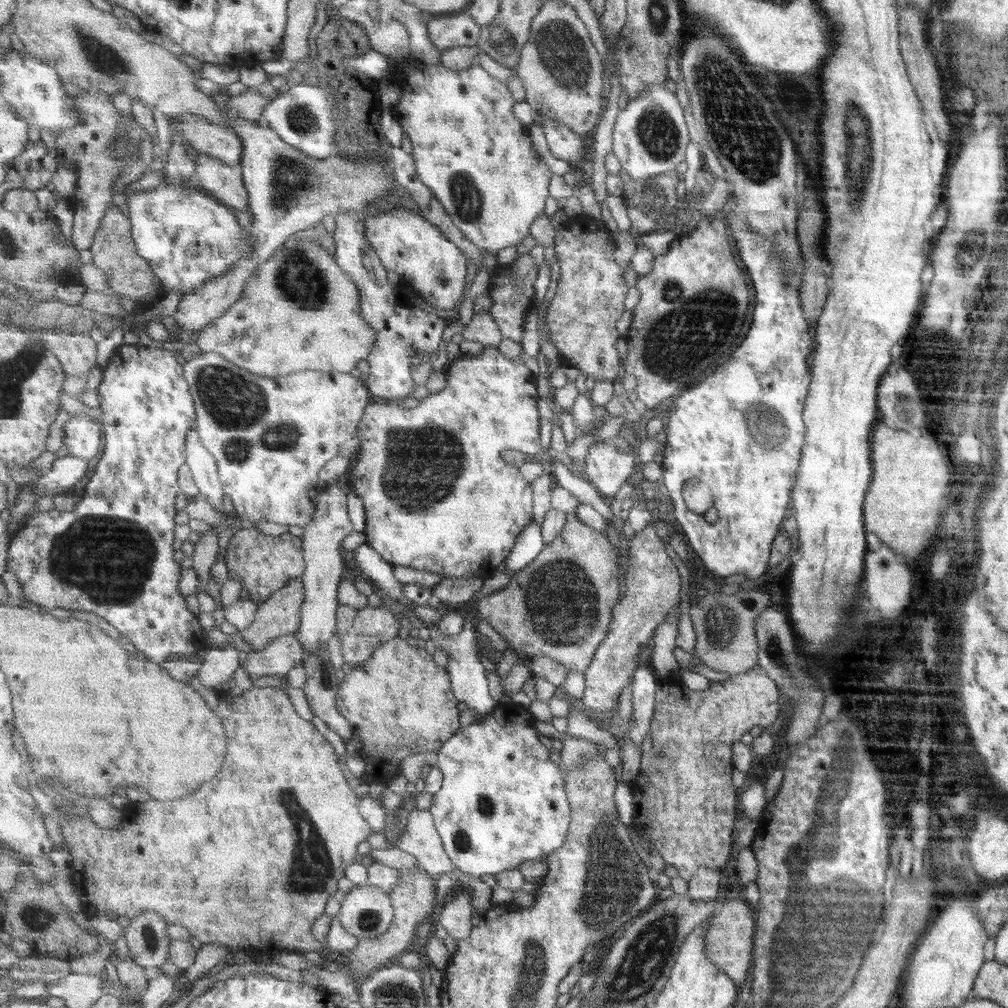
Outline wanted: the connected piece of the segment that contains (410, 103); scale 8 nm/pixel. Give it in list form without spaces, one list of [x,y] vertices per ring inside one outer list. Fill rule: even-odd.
[[[419,61],[415,62],[412,68],[409,68],[409,66],[401,62],[396,69],[398,70],[398,77],[395,81],[397,81],[398,86],[404,92],[402,100],[397,104],[396,113],[401,119],[403,129],[407,133],[408,147],[415,156],[419,175],[423,182],[442,201],[451,220],[468,235],[472,242],[494,254],[498,254],[502,248],[508,248],[508,246],[516,246],[518,248],[519,244],[522,244],[522,241],[531,233],[532,225],[536,222],[536,219],[546,210],[546,202],[550,198],[550,182],[552,182],[554,173],[547,162],[542,160],[539,150],[536,149],[530,127],[522,124],[522,120],[514,114],[514,106],[516,106],[517,101],[512,95],[512,90],[510,90],[508,83],[501,82],[494,76],[491,76],[480,64],[476,64],[466,70],[457,71],[453,68],[442,66],[442,63],[436,66]]]

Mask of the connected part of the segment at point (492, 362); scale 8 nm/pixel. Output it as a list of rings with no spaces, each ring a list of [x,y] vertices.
[[[486,346],[480,355],[462,354],[448,369],[446,375],[447,387],[440,393],[431,394],[420,400],[416,408],[405,408],[401,402],[386,402],[377,400],[367,406],[367,414],[359,424],[358,438],[361,441],[359,454],[355,455],[349,467],[349,482],[354,493],[364,498],[367,506],[367,543],[378,550],[384,559],[392,565],[409,567],[418,571],[430,571],[444,578],[480,577],[488,580],[498,573],[498,568],[507,563],[518,543],[519,537],[531,523],[535,522],[535,492],[532,483],[526,480],[524,474],[502,474],[502,452],[519,450],[532,458],[545,458],[542,446],[542,425],[538,399],[538,377],[526,366],[522,359],[506,358],[502,350],[496,346]]]

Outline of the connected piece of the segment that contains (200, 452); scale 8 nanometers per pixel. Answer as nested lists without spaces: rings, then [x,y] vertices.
[[[198,429],[189,432],[187,453],[187,463],[192,467],[201,492],[218,512],[223,512],[226,508],[224,496],[227,493],[221,479],[219,462],[214,453],[203,443]]]

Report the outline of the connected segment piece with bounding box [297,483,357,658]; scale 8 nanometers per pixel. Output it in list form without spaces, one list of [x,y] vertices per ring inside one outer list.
[[[338,483],[325,485],[325,491],[320,496],[320,510],[316,512],[316,520],[305,528],[303,536],[307,571],[302,581],[307,588],[307,595],[301,610],[302,626],[297,637],[306,650],[307,658],[322,654],[338,631],[338,613],[341,607],[339,588],[345,580],[344,572],[346,572],[346,556],[342,543],[356,530],[350,517],[349,494],[346,494]]]

